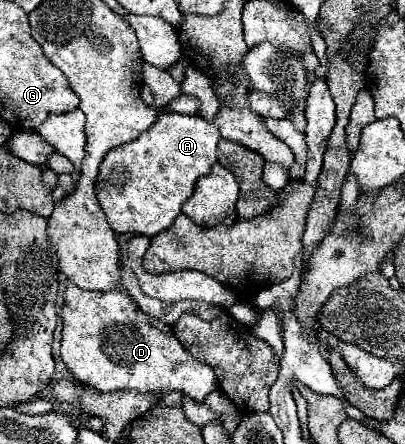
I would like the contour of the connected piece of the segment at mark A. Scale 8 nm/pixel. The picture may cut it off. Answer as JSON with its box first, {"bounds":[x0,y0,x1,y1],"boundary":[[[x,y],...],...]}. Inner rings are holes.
{"bounds":[96,113,220,237],"boundary":[[[162,113],[156,123],[138,139],[108,151],[108,155],[100,163],[96,197],[106,213],[110,227],[116,233],[140,233],[146,237],[154,237],[160,231],[166,231],[180,215],[184,201],[192,195],[198,177],[208,175],[212,171],[212,165],[218,163],[218,141],[220,131],[214,123],[208,123],[198,115]]]}

